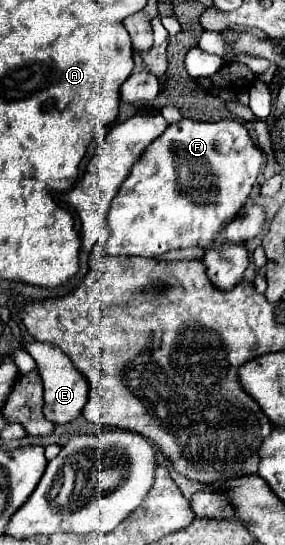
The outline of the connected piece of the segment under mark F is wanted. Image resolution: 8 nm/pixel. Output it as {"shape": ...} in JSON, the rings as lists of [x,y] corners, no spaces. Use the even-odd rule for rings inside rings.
{"shape":[[[224,118],[218,122],[194,122],[180,120],[170,124],[158,138],[152,142],[140,160],[132,166],[128,178],[122,182],[116,198],[112,200],[112,208],[108,214],[110,236],[106,240],[106,252],[110,256],[158,256],[174,248],[188,246],[206,246],[216,230],[224,226],[224,222],[232,220],[238,210],[248,202],[250,190],[262,172],[266,158],[256,142],[250,138],[248,130],[232,120]]]}

